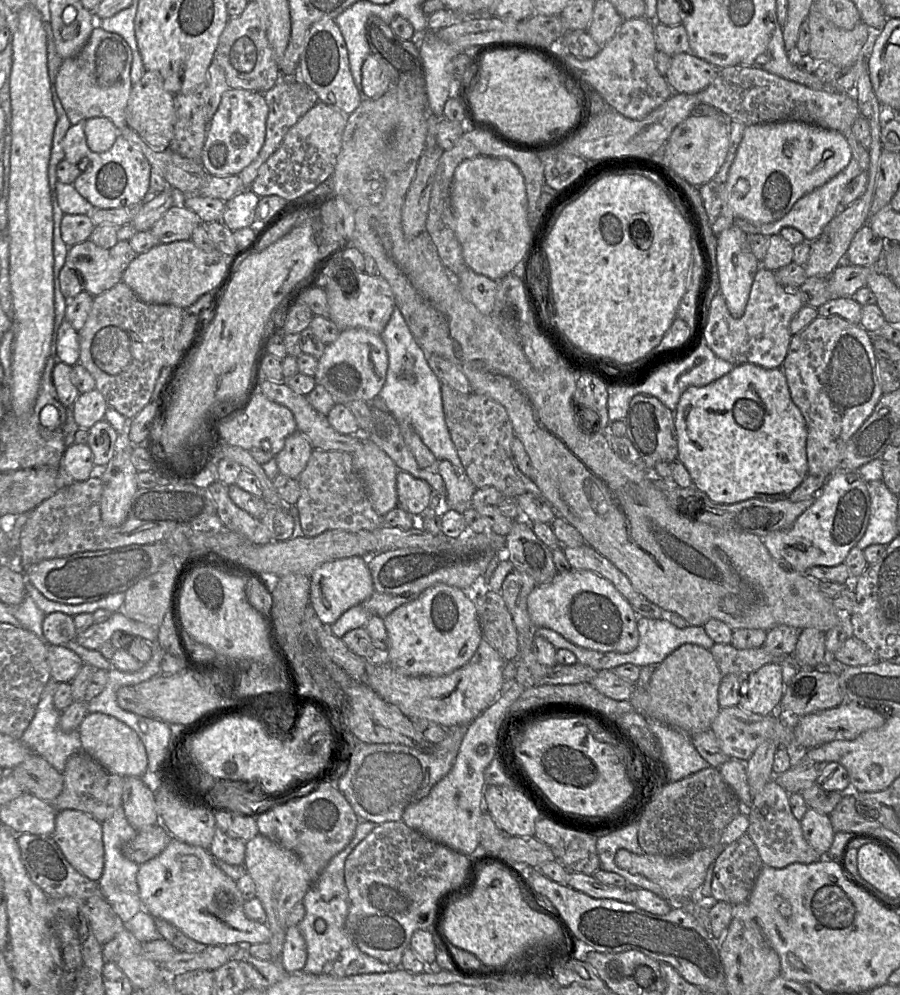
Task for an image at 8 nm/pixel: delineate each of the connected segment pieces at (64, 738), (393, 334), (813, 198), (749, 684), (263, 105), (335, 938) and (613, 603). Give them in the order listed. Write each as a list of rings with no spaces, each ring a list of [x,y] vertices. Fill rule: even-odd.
[[[52,677],[46,683],[35,715],[20,741],[63,773],[68,758],[82,751],[82,746],[78,730],[65,732],[59,726],[62,711],[58,711],[53,702],[57,685],[58,682]]]
[[[397,306],[380,336],[386,345],[388,370],[379,398],[399,423],[408,423],[413,427],[438,461],[448,460],[454,467],[463,467],[446,425],[441,382],[428,365],[422,348]]]
[[[852,158],[849,165],[826,182],[824,185],[816,188],[810,193],[801,197],[791,208],[791,210],[780,220],[767,224],[753,224],[741,218],[735,218],[734,225],[739,227],[746,234],[763,234],[770,237],[779,234],[785,227],[792,227],[801,232],[807,241],[813,241],[818,238],[824,228],[833,219],[841,209],[841,200],[845,187],[862,172],[858,162]]]
[[[780,663],[766,664],[743,680],[738,706],[744,711],[755,714],[776,713],[785,686]]]
[[[229,88],[208,129],[200,162],[211,176],[238,175],[258,156],[266,136],[268,106],[264,94],[239,88]]]
[[[359,821],[350,843],[330,860],[302,900],[306,913],[304,918],[297,924],[297,927],[304,937],[307,947],[304,972],[315,975],[346,977],[359,974],[385,973],[394,969],[362,952],[353,943],[345,928],[349,912],[349,896],[344,876],[345,862],[354,849],[376,826],[376,824],[369,821]],[[316,919],[323,919],[326,922],[326,929],[322,933],[315,930],[314,922]]]
[[[588,570],[557,573],[545,585],[536,585],[527,598],[534,629],[551,629],[571,643],[600,652],[629,653],[639,642],[638,616],[631,604],[604,577]]]

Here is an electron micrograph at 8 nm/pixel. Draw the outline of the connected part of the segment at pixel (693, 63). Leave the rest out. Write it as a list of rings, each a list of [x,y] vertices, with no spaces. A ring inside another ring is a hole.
[[[691,53],[672,56],[665,78],[675,93],[697,94],[717,76],[719,68]]]

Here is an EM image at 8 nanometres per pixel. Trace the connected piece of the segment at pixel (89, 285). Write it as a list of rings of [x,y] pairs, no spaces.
[[[89,239],[68,248],[65,265],[80,274],[84,290],[93,297],[105,293],[122,282],[124,273],[108,249],[97,246]]]

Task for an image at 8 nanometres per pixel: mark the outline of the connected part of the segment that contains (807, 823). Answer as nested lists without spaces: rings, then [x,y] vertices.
[[[809,808],[800,824],[808,844],[821,857],[826,857],[835,835],[830,816]]]

